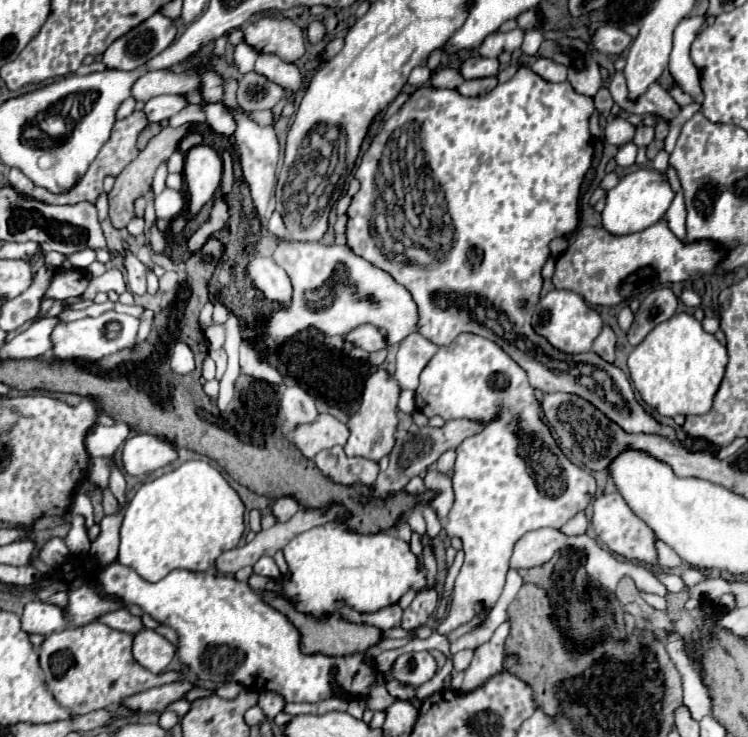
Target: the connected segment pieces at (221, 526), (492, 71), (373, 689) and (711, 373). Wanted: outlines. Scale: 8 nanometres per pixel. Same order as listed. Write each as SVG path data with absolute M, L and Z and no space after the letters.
M187 461L161 477L143 483L129 501L121 523L119 563L131 567L147 581L159 581L173 569L207 571L223 551L235 549L245 531L245 503L225 477L207 461Z
M471 57L463 63L461 75L463 79L483 79L495 77L499 73L499 59L485 59L485 57Z
M375 681L375 683L369 687L369 693L367 693L367 697L365 697L365 703L367 703L367 707L369 707L371 711L387 709L387 707L391 707L391 705L397 703L397 701L399 701L399 699L393 697L393 695L387 691L387 687L385 687L383 683L379 683L379 681Z
M677 313L669 321L659 323L627 359L635 391L663 417L707 413L713 407L713 397L725 375L725 365L725 345L721 345L715 335L705 333L701 323L689 313Z

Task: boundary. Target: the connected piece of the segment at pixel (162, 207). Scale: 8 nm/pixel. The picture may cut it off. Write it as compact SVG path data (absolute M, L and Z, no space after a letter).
M163 189L155 197L155 213L157 219L171 219L183 209L183 197L179 191L173 189Z

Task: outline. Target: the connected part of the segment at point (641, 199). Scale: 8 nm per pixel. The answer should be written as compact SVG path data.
M641 167L635 173L625 175L617 187L607 193L607 203L601 213L603 227L613 235L629 235L643 231L665 217L675 193L665 177L665 173L653 167Z

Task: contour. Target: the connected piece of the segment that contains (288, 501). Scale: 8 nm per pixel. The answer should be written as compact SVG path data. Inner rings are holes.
M281 497L273 501L273 507L271 507L271 513L277 517L279 523L289 521L297 511L299 511L299 503L293 497Z

